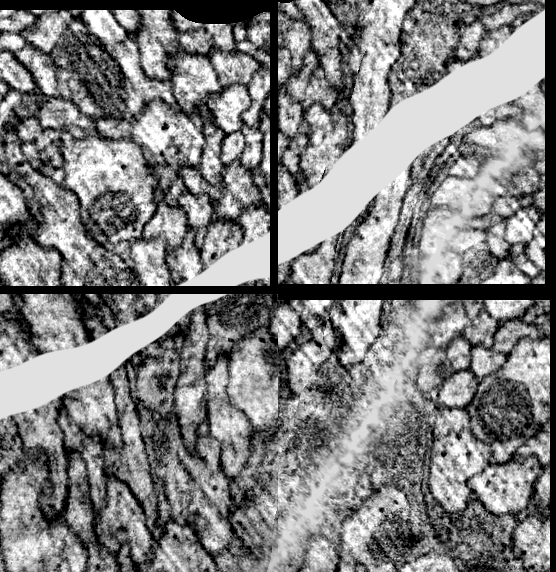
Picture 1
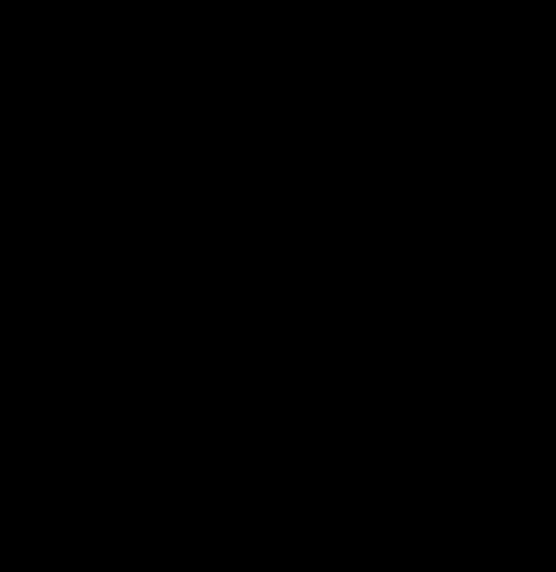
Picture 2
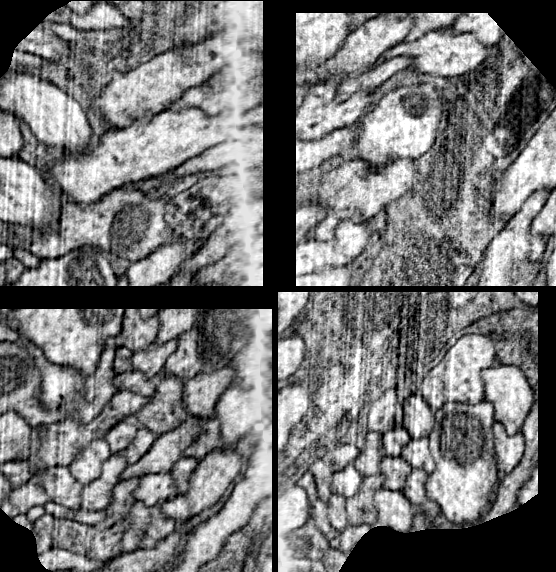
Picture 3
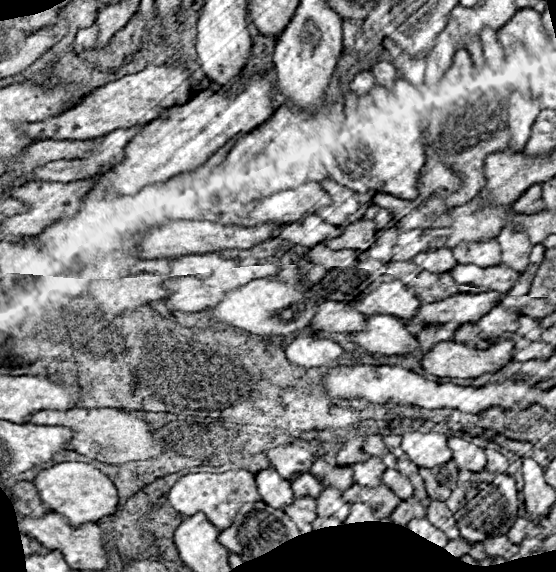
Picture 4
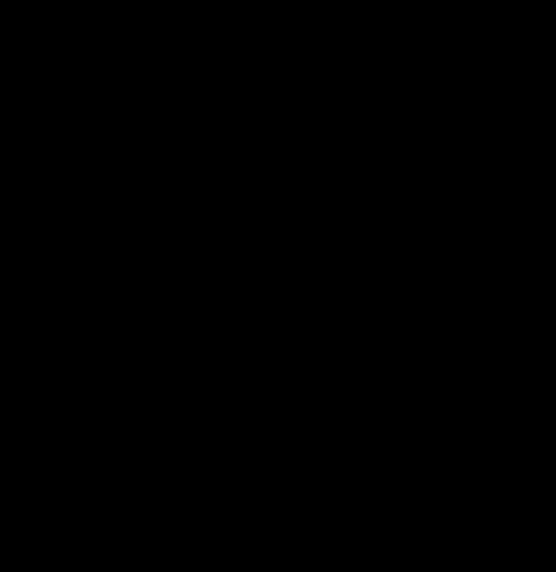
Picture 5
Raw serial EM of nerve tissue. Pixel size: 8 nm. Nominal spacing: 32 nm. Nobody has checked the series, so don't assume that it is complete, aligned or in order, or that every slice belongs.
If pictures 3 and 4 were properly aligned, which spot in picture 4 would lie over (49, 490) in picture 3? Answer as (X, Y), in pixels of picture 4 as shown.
(526, 237)

